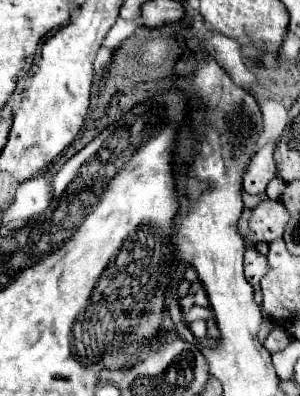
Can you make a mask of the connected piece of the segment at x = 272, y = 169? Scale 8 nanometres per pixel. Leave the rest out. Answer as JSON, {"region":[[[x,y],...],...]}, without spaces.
{"region":[[[270,142],[266,146],[262,146],[252,162],[248,164],[246,172],[244,172],[244,190],[248,194],[260,194],[266,190],[266,184],[276,176],[276,160],[274,160],[274,150],[276,150],[276,142]]]}

